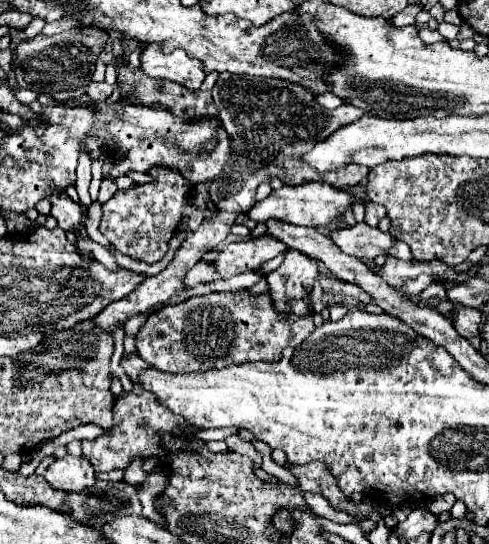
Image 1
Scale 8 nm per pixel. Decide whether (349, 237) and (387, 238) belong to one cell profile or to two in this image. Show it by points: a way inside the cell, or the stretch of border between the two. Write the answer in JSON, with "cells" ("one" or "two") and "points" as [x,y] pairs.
{"cells":"one","points":[[368,237]]}

